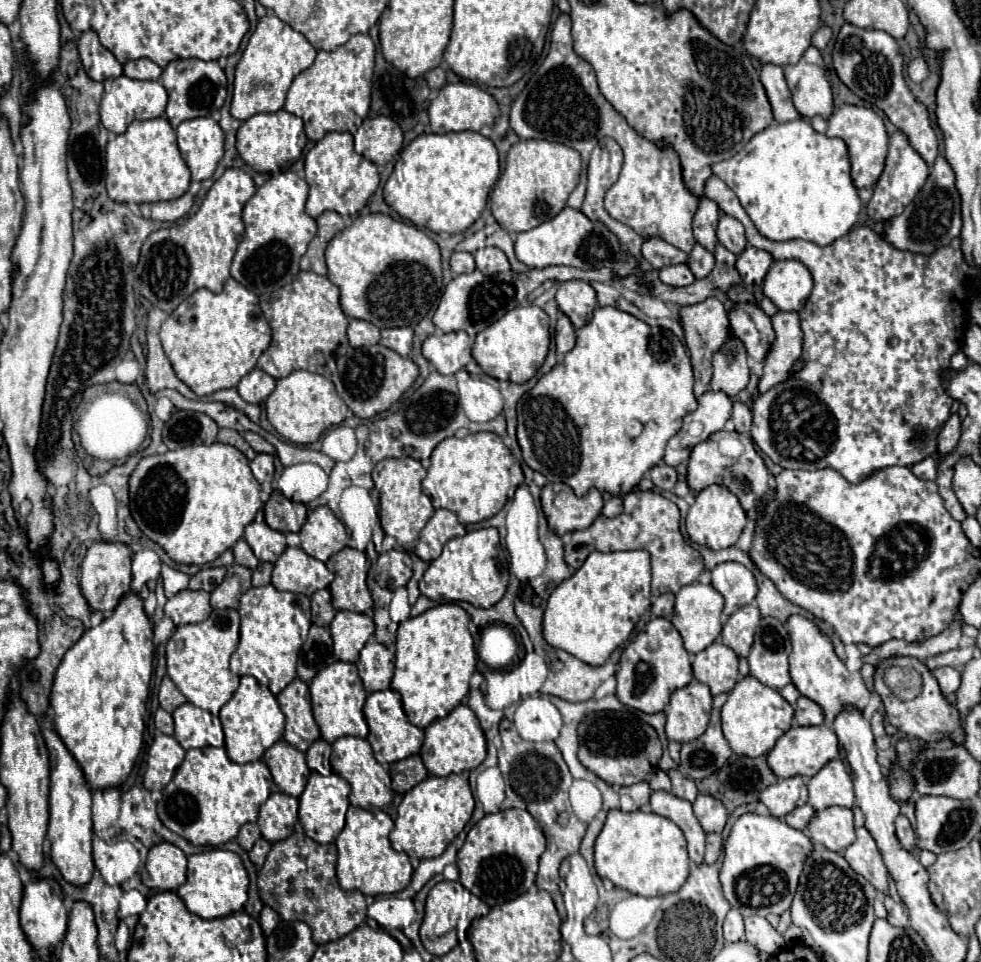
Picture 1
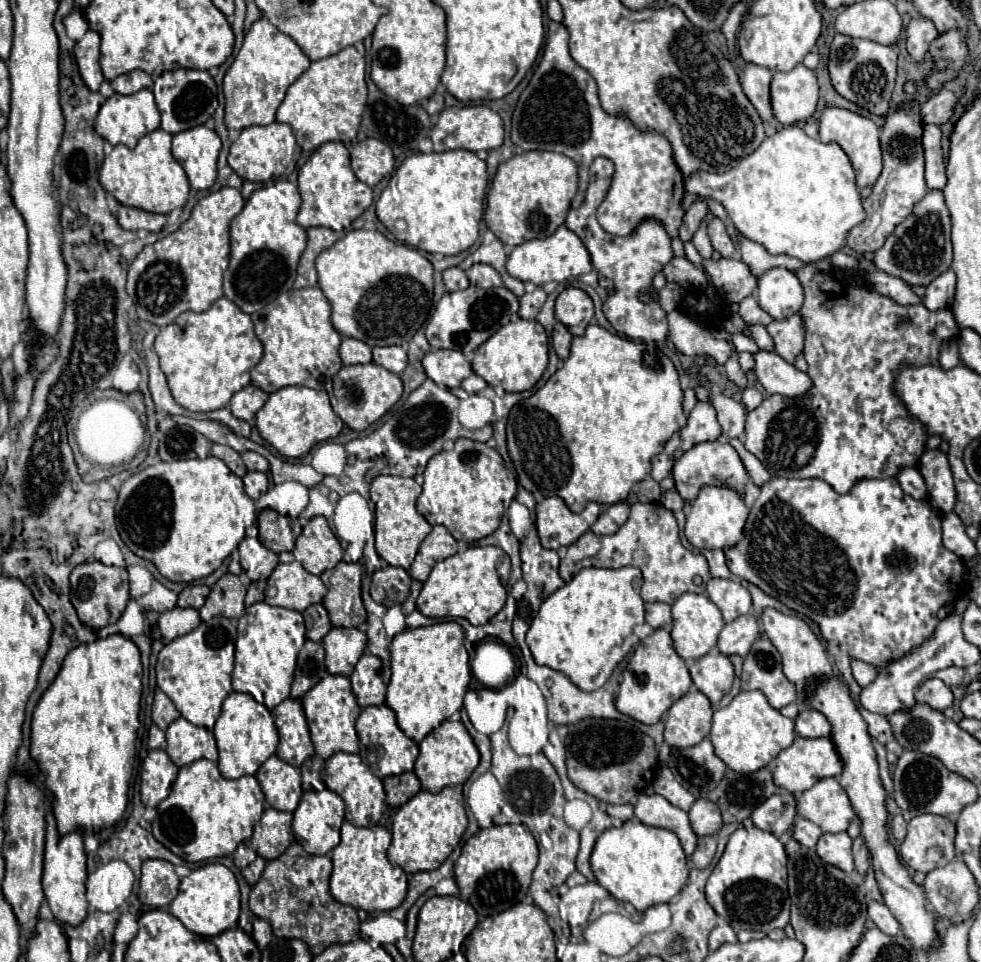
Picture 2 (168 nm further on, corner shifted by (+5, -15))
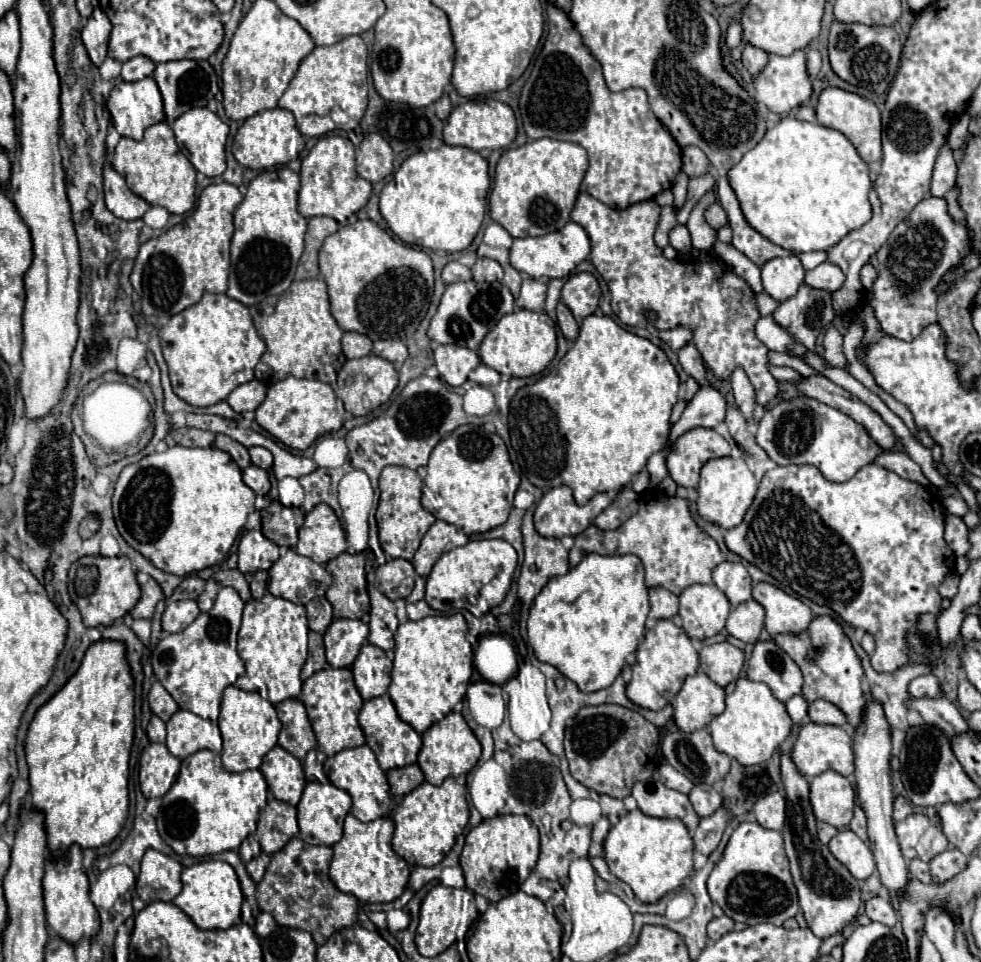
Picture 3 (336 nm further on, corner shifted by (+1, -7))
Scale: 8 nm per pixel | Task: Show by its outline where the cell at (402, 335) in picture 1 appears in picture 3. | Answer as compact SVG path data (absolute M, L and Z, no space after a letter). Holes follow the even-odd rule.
M378 340L378 342L374 342L372 352L384 360L394 362L394 364L402 364L408 356L408 348L402 340Z

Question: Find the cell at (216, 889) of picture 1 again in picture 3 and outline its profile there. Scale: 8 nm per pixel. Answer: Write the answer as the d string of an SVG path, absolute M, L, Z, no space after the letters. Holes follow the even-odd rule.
M206 860L182 870L182 892L172 900L180 910L184 910L192 922L202 930L214 928L230 928L240 922L240 906L242 906L242 890L234 868L222 860Z

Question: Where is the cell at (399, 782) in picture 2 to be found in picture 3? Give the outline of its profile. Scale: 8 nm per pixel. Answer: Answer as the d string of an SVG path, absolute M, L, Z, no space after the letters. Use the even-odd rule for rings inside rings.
M410 764L410 766L402 766L402 768L388 770L386 776L388 776L390 792L394 796L404 796L404 794L412 792L418 784L424 782L424 774L418 768L418 764Z

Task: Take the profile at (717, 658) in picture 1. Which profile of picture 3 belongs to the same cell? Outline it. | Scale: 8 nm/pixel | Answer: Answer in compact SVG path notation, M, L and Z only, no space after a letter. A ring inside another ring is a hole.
M728 642L704 646L700 650L700 670L720 688L726 688L732 680L736 680L742 672L742 666L744 652Z

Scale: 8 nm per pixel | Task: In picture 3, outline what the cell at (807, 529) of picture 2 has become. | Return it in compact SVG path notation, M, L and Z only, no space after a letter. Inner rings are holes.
M868 464L864 468L860 468L856 472L854 478L850 478L848 482L844 484L834 484L834 482L828 482L822 472L814 466L776 466L774 470L768 470L758 486L758 492L756 492L756 498L752 502L752 506L748 508L744 520L740 526L736 528L730 528L724 532L724 540L726 540L726 546L730 552L742 556L744 560L748 560L750 564L758 566L762 572L770 574L774 580L778 580L782 586L794 590L796 594L820 604L820 606L828 606L832 608L848 626L852 628L860 628L868 634L874 636L874 642L876 642L876 650L874 650L874 658L872 658L872 668L878 670L878 672L884 672L884 674L890 674L898 668L902 668L908 660L910 660L910 644L908 644L908 632L912 630L912 626L920 620L922 614L934 614L938 616L942 612L942 598L938 594L938 588L942 584L942 580L946 578L948 572L952 572L954 568L954 552L950 550L950 546L946 544L944 540L944 506L942 506L942 500L938 496L934 496L930 490L910 482L910 480L904 480L900 478L898 474L878 466L878 464Z

